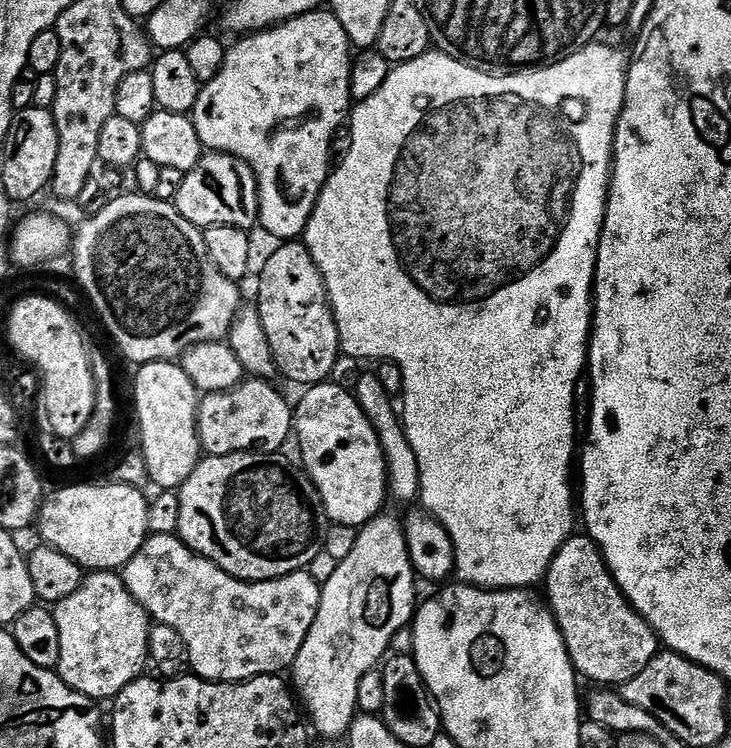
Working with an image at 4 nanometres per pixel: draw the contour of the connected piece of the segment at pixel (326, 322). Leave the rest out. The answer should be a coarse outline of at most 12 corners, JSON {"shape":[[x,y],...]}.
{"shape":[[303,242],[260,272],[279,375],[323,384],[341,359],[324,279]]}

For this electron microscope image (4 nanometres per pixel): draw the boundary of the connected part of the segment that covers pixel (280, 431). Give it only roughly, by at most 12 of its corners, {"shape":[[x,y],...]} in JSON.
{"shape":[[248,378],[207,393],[196,413],[210,456],[279,453],[294,408]]}

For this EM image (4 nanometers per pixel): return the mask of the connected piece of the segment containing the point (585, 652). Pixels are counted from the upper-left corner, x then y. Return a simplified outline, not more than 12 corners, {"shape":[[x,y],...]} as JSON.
{"shape":[[591,536],[548,567],[572,665],[600,686],[646,670],[658,637]]}

